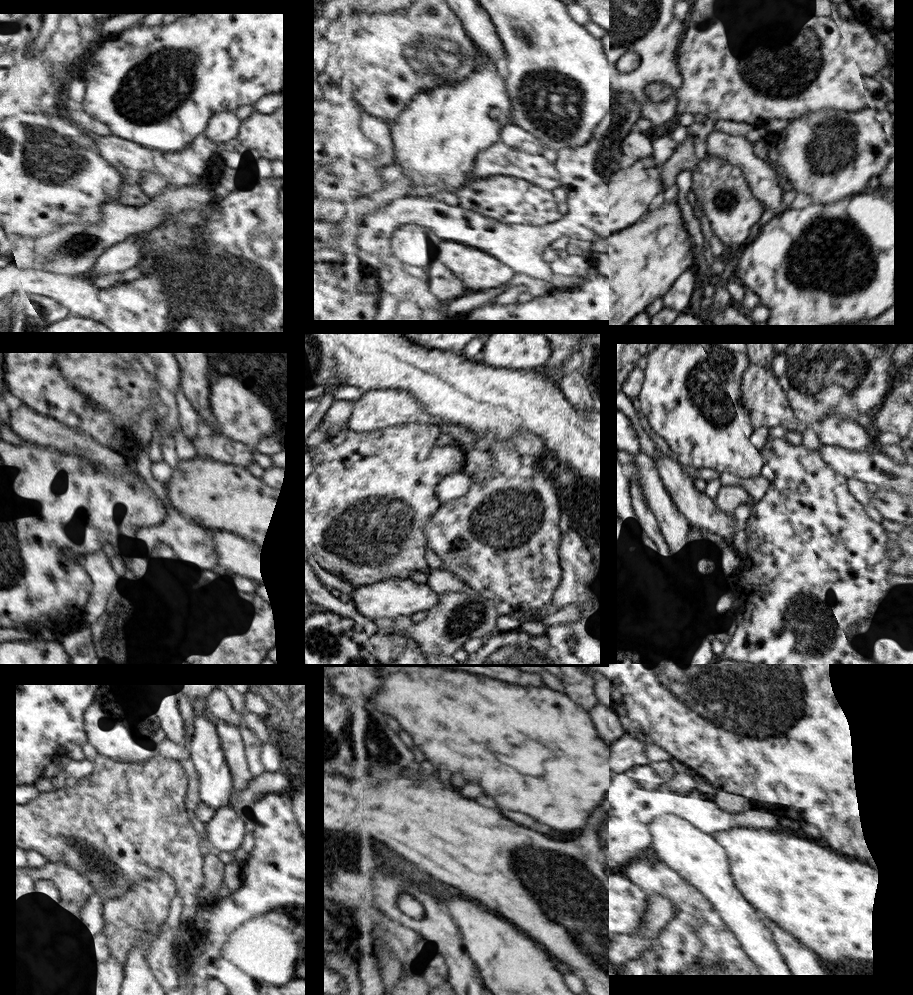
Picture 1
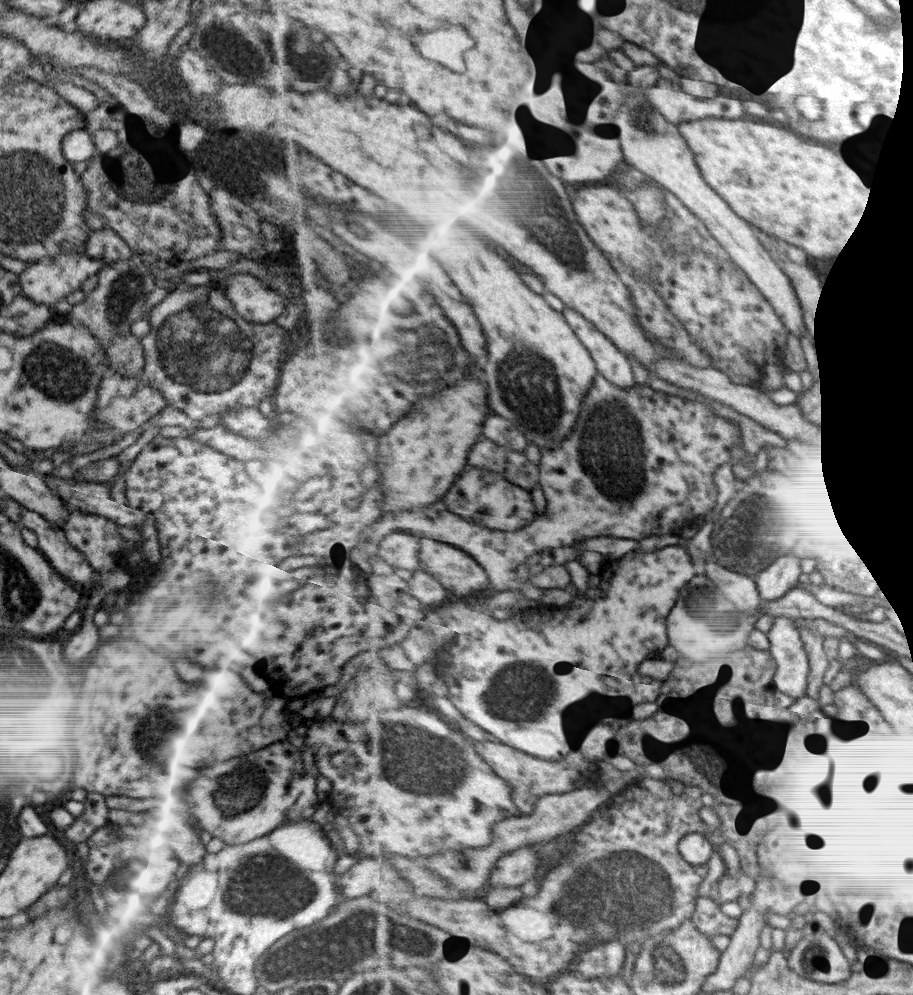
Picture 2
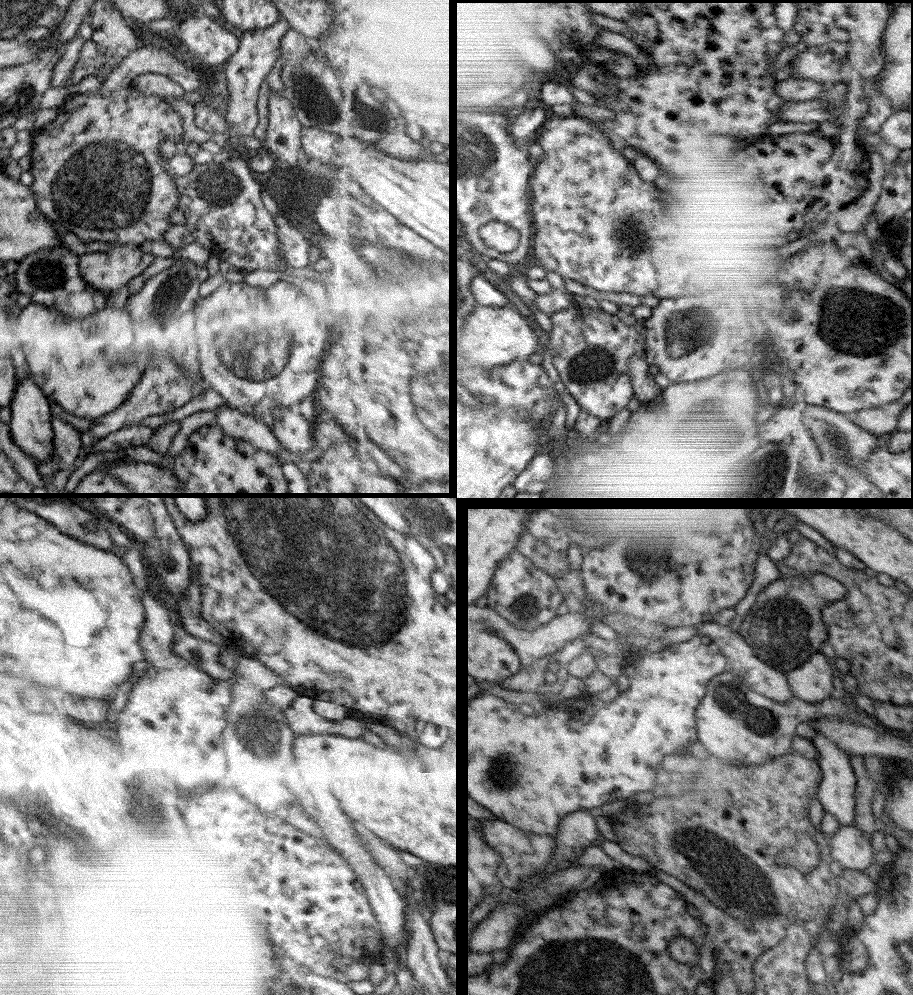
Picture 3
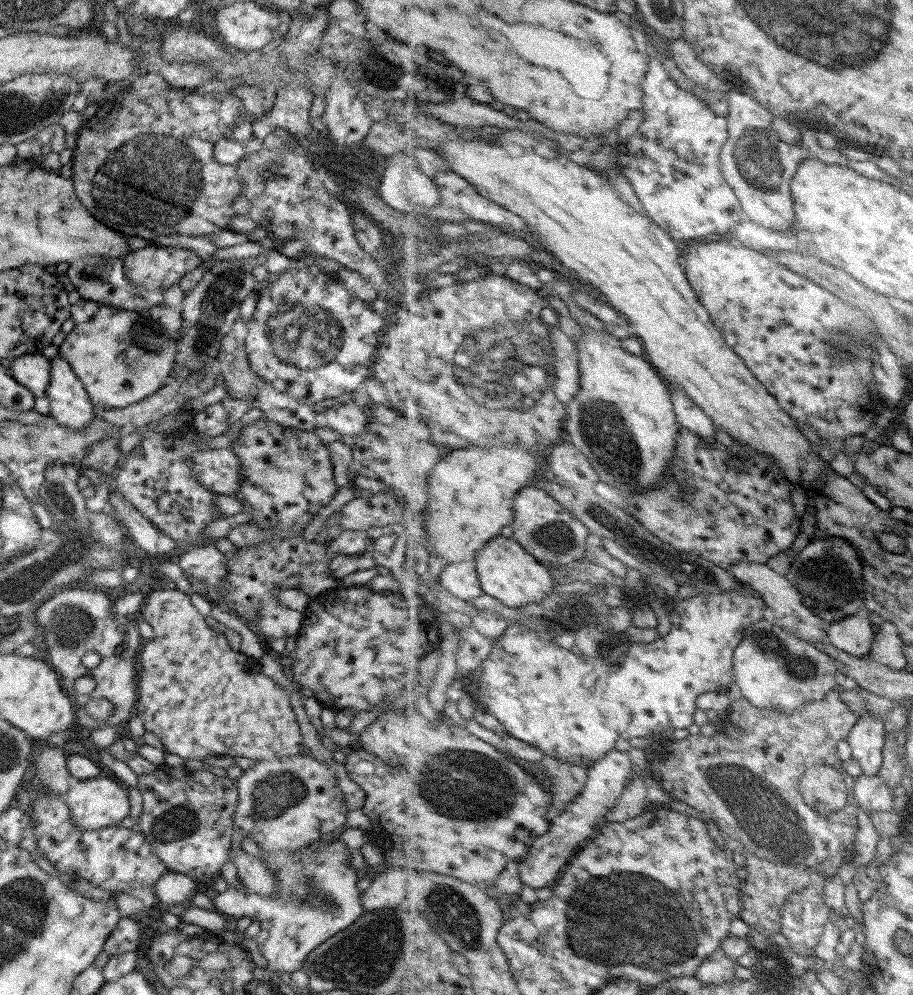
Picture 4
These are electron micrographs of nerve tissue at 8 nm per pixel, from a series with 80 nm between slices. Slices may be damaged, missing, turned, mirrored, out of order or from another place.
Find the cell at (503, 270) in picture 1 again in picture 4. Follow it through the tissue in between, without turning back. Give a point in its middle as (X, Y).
(508, 573)

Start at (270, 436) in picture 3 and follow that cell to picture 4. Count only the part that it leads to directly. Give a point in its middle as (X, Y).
(282, 409)

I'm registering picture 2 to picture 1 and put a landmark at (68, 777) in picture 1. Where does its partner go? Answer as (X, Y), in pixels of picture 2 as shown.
(654, 679)

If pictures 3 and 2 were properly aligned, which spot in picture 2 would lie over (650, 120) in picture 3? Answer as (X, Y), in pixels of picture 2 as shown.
(185, 621)

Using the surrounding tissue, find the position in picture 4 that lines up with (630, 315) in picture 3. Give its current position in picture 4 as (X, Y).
(217, 775)

